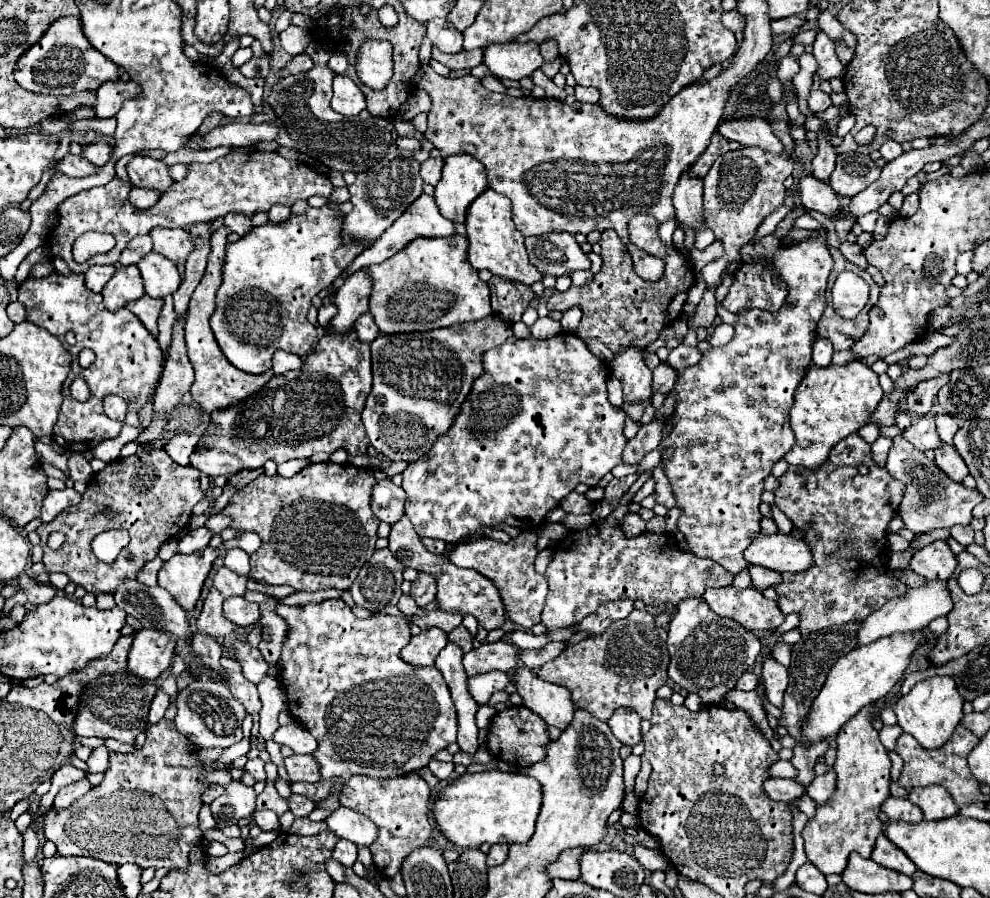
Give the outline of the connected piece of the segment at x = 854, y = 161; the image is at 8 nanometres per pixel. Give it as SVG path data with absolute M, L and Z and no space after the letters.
M843 152L837 156L837 166L829 178L831 188L839 198L851 198L879 178L881 170L867 154Z

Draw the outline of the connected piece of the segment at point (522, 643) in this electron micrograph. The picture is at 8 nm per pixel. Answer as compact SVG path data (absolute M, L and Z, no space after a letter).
M509 632L503 636L505 642L511 642L515 644L517 648L543 648L547 644L547 638L545 634L543 636L535 636L531 632Z

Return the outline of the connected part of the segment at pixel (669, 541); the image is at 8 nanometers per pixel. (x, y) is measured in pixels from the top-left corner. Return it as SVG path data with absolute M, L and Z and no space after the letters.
M605 518L599 524L591 524L587 530L569 530L569 534L557 542L547 568L549 594L541 622L549 630L567 628L597 612L601 604L625 598L659 608L677 606L685 598L701 598L711 586L729 586L733 578L735 576L715 560L679 550L673 536L667 532L643 532L627 538L621 526L611 526Z

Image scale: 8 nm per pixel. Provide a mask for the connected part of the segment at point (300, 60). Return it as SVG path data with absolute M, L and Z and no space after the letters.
M299 54L293 58L293 62L289 62L285 68L283 68L283 76L289 76L289 74L299 74L299 72L305 72L305 70L311 70L311 58L307 54Z

